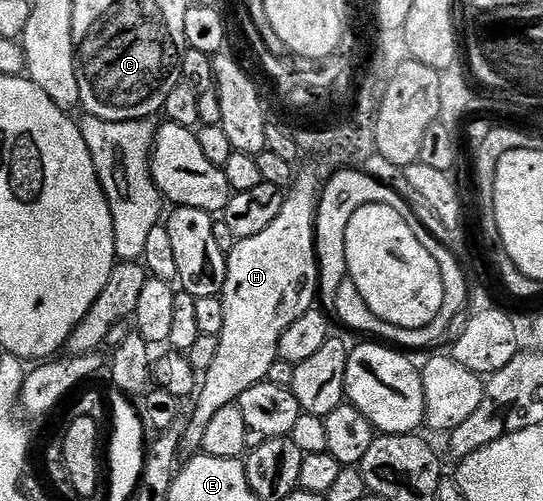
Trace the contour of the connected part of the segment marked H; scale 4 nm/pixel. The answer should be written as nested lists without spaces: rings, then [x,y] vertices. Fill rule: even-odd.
[[[301,174],[293,179],[284,200],[284,208],[280,208],[280,216],[276,216],[276,220],[272,220],[272,224],[268,224],[264,232],[237,239],[235,247],[226,255],[226,279],[220,295],[224,304],[224,332],[220,332],[218,337],[220,349],[216,352],[216,360],[201,379],[202,391],[198,394],[194,415],[186,430],[181,431],[183,455],[193,456],[202,450],[205,433],[220,408],[235,405],[240,395],[252,388],[252,384],[260,384],[269,379],[272,364],[279,359],[280,336],[284,336],[287,328],[300,320],[304,312],[315,309],[319,293],[318,257],[314,251],[314,213],[318,211],[320,182],[310,174]]]

